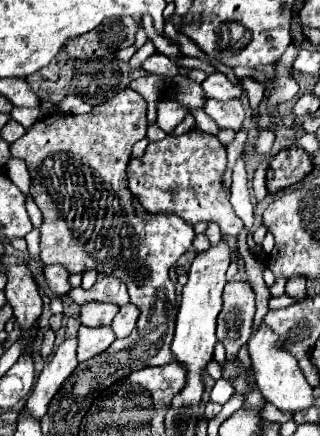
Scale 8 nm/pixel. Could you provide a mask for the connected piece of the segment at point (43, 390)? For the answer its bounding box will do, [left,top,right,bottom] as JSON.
[26,338,76,418]

